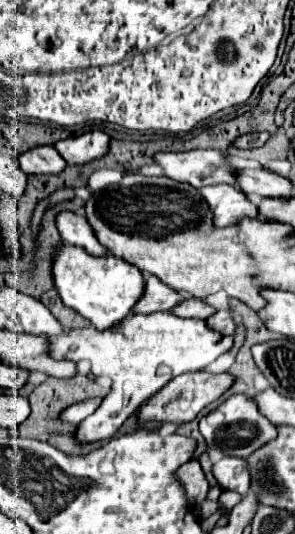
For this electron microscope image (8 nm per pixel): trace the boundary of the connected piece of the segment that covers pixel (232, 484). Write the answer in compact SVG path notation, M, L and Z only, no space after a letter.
M224 456L214 464L214 476L224 490L236 490L242 496L250 490L250 470L246 458Z

